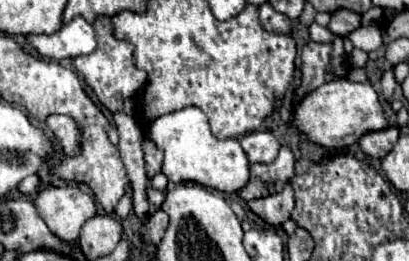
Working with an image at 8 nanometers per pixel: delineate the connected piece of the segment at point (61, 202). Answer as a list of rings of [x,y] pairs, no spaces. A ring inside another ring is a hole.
[[[77,185],[67,187],[43,187],[39,195],[35,197],[35,207],[41,215],[41,219],[47,223],[51,233],[55,233],[59,239],[71,243],[79,239],[79,231],[87,219],[91,219],[97,213],[97,205],[91,193],[81,191]]]

